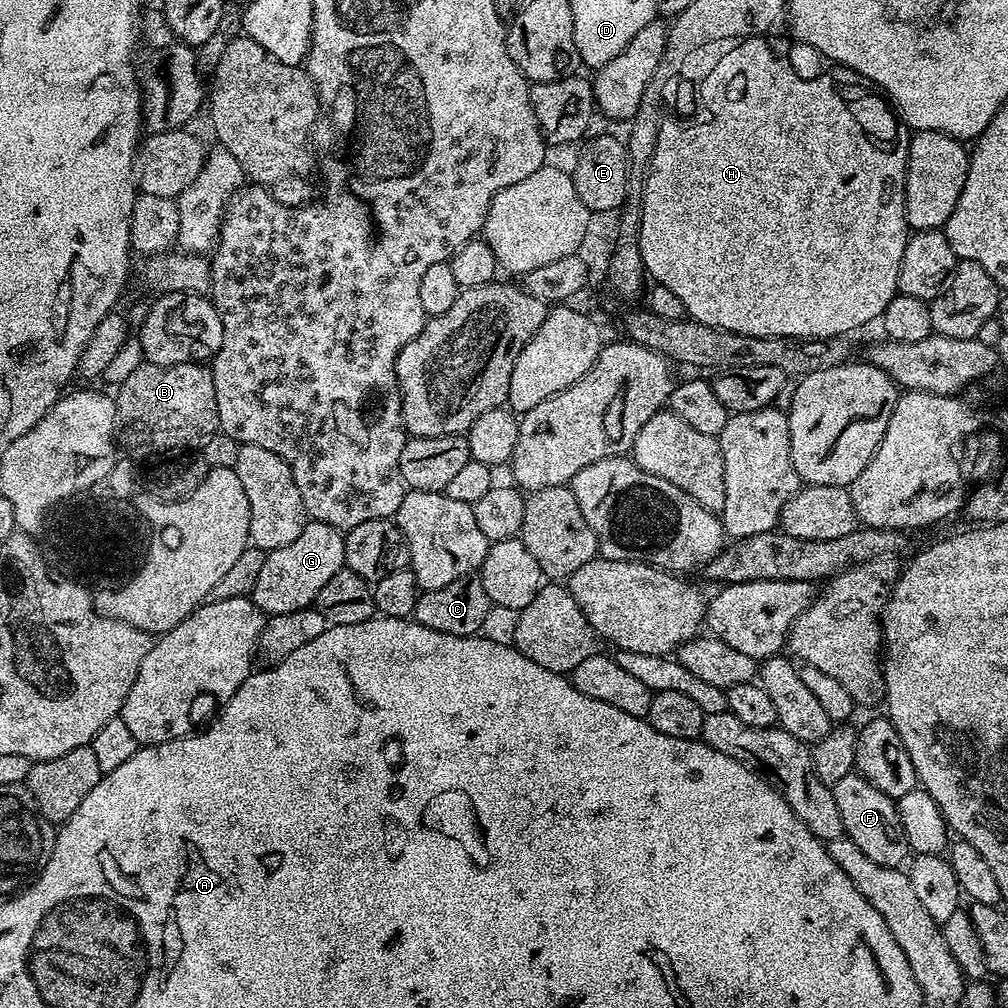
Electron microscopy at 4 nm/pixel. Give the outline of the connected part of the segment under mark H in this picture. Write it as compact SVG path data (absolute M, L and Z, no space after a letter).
M767 35L751 36L742 42L742 46L734 46L734 50L730 50L730 54L726 54L726 58L722 58L722 62L718 62L718 66L714 66L714 70L710 70L710 74L706 74L706 78L700 81L698 85L700 100L704 103L705 114L708 115L705 120L700 120L697 124L688 124L685 128L678 129L677 132L672 124L667 124L658 134L658 146L654 150L654 158L648 168L648 175L644 177L644 199L640 202L640 231L638 233L640 257L644 263L645 273L655 283L666 286L666 290L671 290L682 301L685 313L698 324L720 328L724 332L757 336L758 338L767 336L785 336L799 340L825 340L831 336L844 338L849 335L847 332L856 332L859 328L866 327L871 320L879 321L884 315L886 306L890 306L892 299L898 295L896 291L898 270L902 266L902 254L906 250L906 242L910 235L908 219L904 217L904 175L908 169L908 140L904 138L900 140L901 125L898 123L898 116L893 105L863 76L856 75L850 68L836 66L831 69L832 76L816 76L813 80L803 80L776 53L775 46L768 40L770 39Z

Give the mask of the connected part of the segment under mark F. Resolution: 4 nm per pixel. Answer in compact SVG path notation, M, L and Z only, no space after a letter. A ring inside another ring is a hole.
M853 774L842 778L842 782L831 785L834 802L838 802L838 814L842 814L844 835L870 858L870 862L878 862L878 866L900 868L909 859L910 849L906 842L906 834L902 830L902 818L896 809L896 801L891 796L882 794L866 778Z

